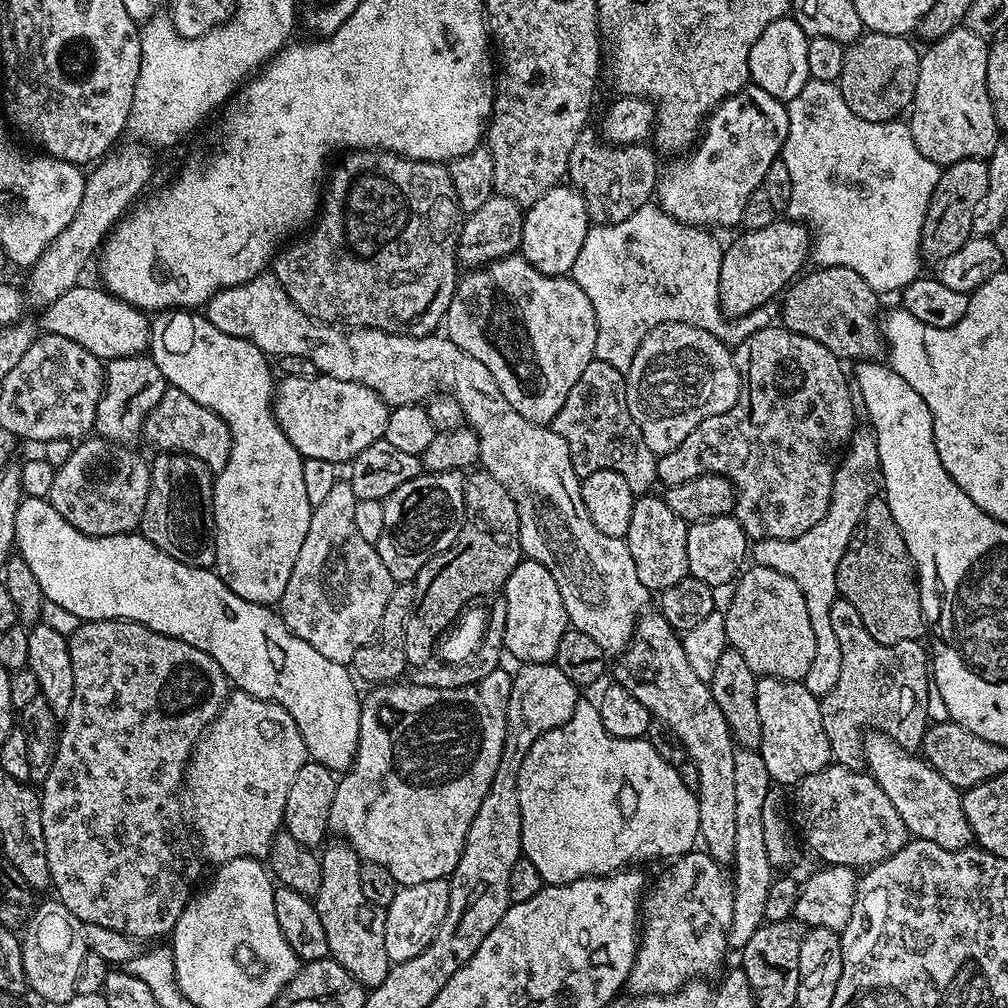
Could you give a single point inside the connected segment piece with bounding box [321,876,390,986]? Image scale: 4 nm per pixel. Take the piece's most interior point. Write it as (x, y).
(350, 942)

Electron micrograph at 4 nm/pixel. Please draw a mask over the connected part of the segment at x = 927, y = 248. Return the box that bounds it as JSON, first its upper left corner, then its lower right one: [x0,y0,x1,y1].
[920,160,988,262]

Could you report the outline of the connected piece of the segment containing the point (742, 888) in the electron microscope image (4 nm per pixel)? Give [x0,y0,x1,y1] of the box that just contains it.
[728,764,774,950]

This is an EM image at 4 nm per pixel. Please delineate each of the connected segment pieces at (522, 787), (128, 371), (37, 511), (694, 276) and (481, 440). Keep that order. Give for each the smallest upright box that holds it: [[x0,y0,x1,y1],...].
[[516,703,699,885],[94,354,166,442],[13,499,360,774],[570,202,773,374],[476,410,646,654]]

